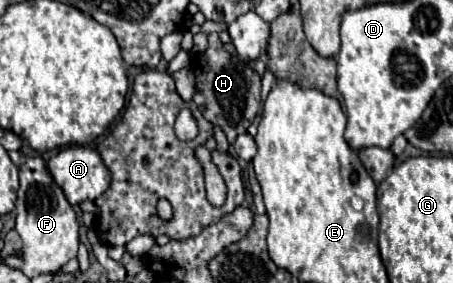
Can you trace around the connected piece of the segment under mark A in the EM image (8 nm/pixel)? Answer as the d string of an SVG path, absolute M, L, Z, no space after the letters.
M71 145L71 147L61 149L55 157L49 159L49 171L51 171L55 183L63 189L63 193L71 205L79 205L87 199L91 199L91 201L99 199L109 189L109 183L111 183L109 169L105 167L101 153L89 145Z

